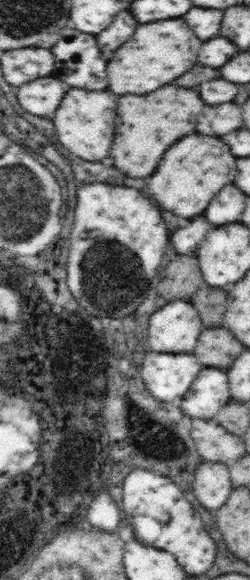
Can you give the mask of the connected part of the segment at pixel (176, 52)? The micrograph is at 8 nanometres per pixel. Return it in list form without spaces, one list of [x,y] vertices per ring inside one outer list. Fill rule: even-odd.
[[[164,19],[158,23],[140,25],[132,39],[116,49],[114,57],[108,61],[108,85],[116,95],[126,93],[152,93],[156,87],[168,85],[172,79],[178,79],[188,69],[196,65],[196,55],[202,47],[202,41],[196,39],[192,29],[182,19]]]

